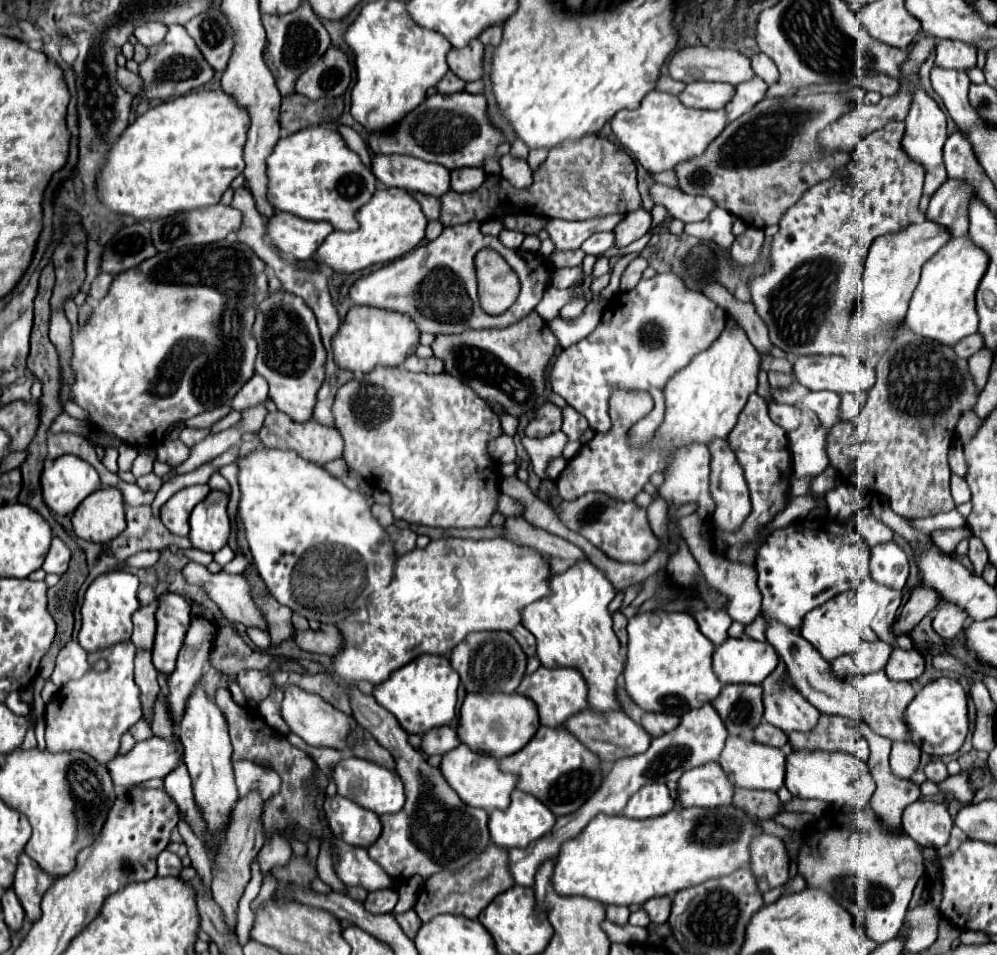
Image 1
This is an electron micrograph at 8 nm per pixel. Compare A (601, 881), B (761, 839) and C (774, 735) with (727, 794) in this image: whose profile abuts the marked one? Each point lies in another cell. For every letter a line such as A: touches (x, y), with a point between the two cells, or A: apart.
A: touches (704, 807)
B: apart
C: apart

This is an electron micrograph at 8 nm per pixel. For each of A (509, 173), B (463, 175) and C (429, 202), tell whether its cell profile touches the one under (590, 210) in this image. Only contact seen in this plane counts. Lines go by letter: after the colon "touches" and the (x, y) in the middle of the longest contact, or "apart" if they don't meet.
A: touches (514, 186)
B: touches (470, 190)
C: touches (440, 208)

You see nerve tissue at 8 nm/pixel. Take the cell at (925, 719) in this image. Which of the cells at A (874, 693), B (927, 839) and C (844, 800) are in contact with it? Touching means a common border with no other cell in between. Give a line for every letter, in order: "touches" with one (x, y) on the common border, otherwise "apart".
A: touches (902, 715)
B: apart
C: apart

